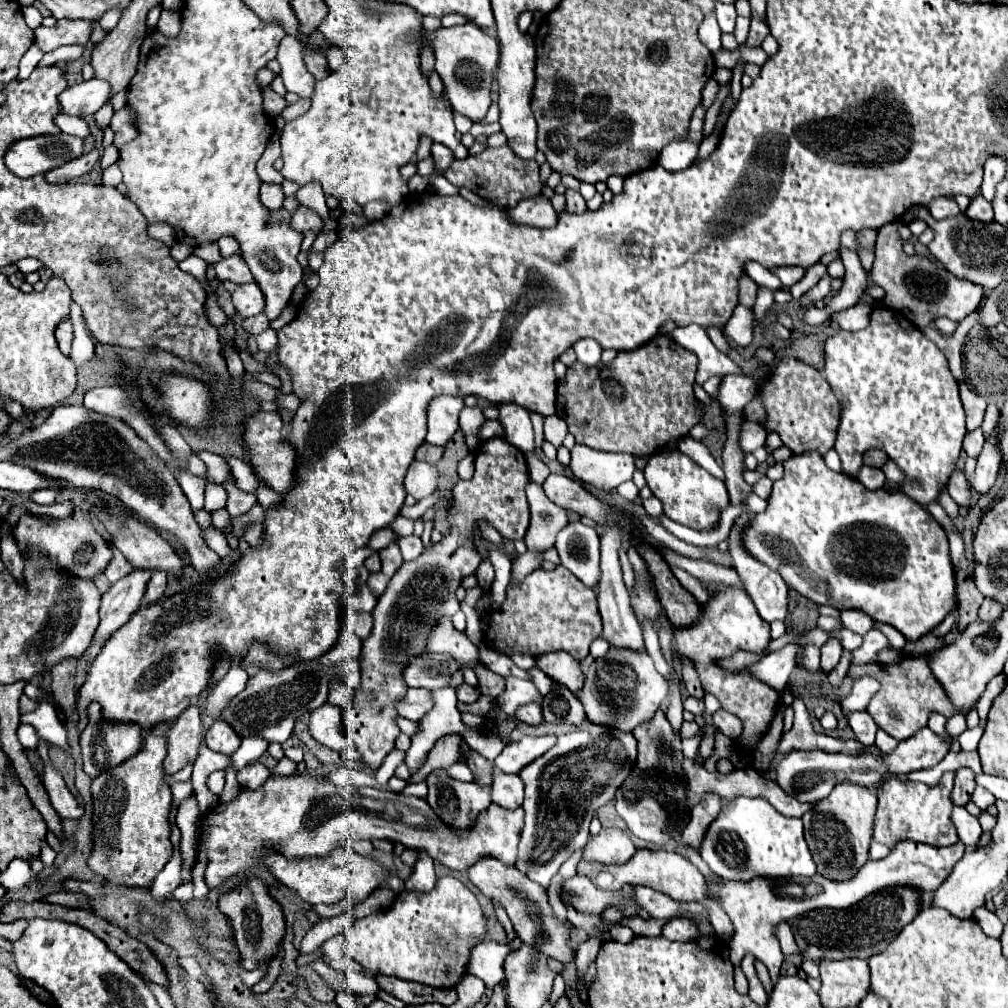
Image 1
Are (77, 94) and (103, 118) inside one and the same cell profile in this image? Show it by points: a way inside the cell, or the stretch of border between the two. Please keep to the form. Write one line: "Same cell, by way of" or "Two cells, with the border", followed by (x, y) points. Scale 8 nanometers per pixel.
Two cells, with the border (94, 114), (102, 106), (110, 102)

